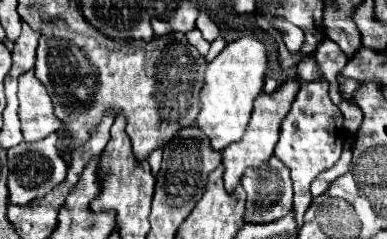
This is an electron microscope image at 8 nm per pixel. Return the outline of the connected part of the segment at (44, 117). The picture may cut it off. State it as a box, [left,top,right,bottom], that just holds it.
[18,70,62,142]

